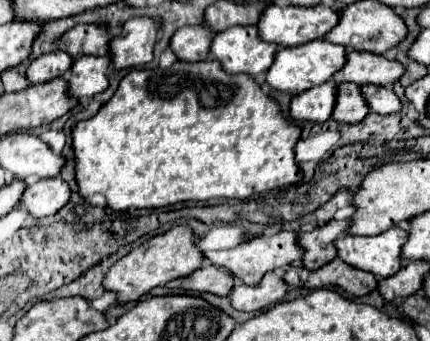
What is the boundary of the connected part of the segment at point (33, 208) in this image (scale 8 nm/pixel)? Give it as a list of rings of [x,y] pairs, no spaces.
[[[44,178],[28,186],[20,208],[26,208],[34,218],[56,214],[70,200],[70,186],[62,178]]]

